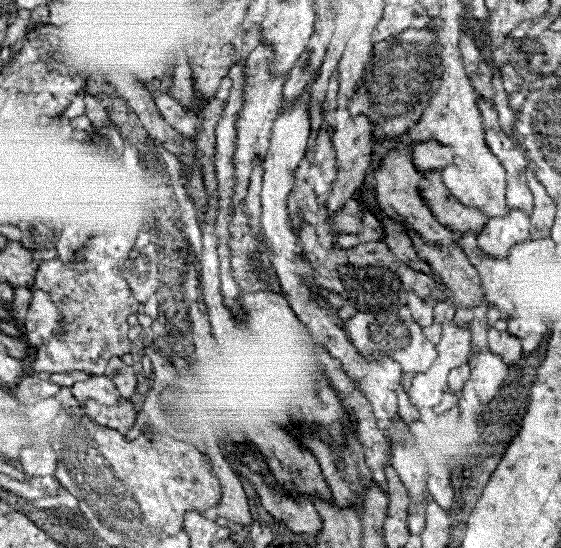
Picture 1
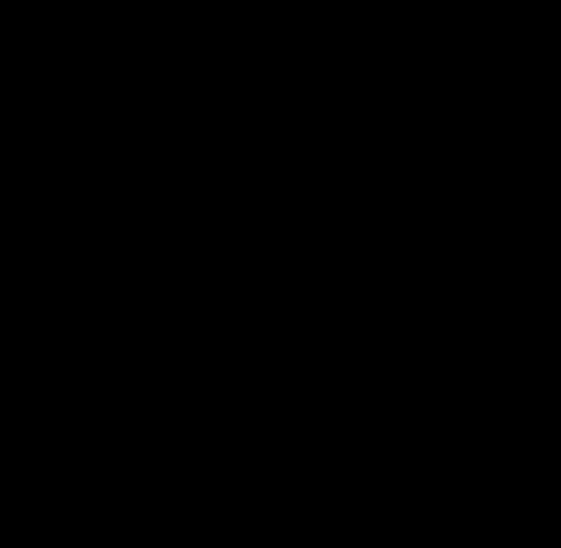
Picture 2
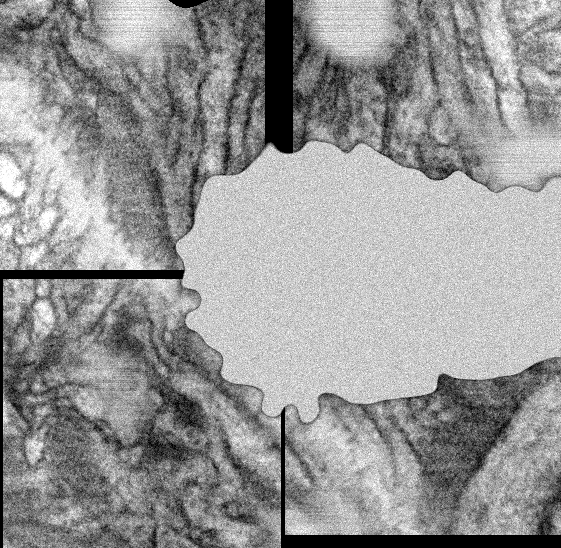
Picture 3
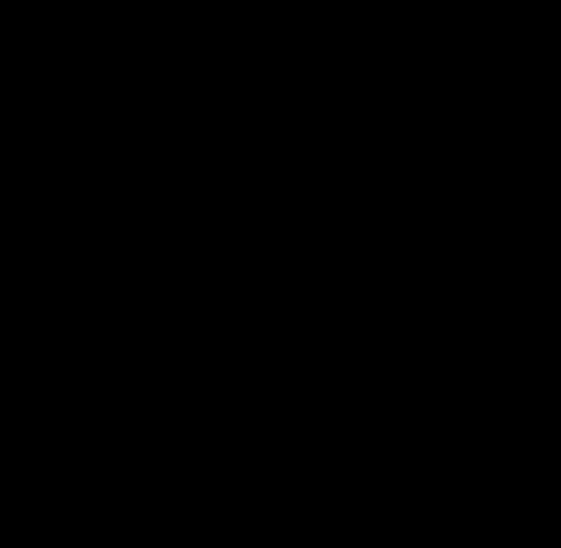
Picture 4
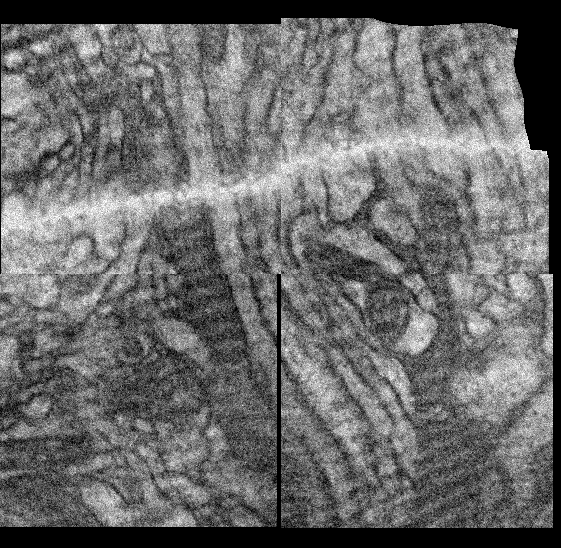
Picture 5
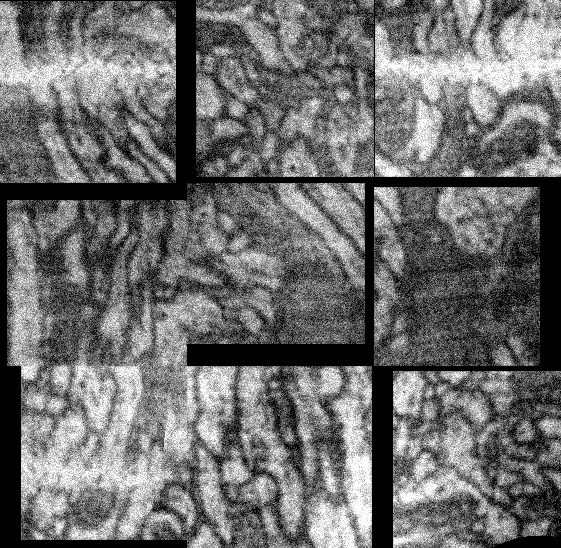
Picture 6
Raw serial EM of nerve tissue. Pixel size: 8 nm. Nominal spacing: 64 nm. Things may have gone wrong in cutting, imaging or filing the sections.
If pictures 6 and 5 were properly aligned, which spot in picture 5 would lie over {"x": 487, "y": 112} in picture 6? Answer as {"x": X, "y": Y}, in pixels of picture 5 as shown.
{"x": 479, "y": 324}

